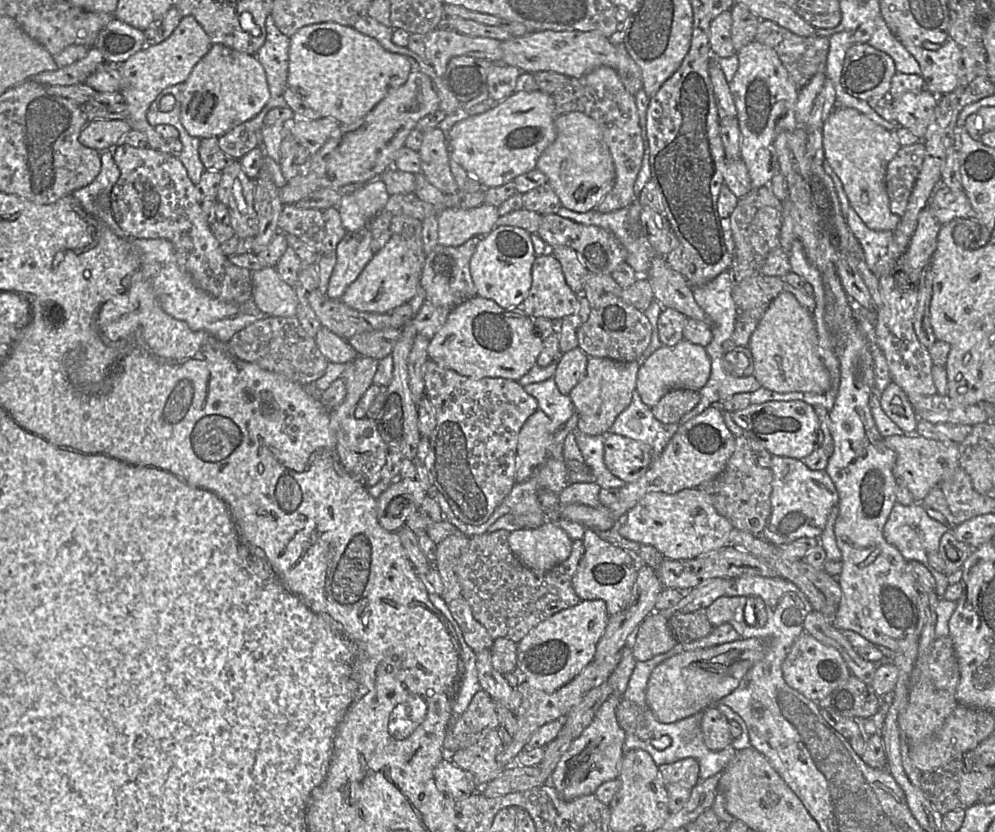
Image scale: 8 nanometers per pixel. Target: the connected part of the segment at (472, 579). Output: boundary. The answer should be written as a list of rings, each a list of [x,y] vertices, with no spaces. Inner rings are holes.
[[[497,530],[470,537],[466,550],[461,554],[452,571],[457,577],[460,592],[471,607],[473,617],[486,628],[490,637],[493,640],[502,637],[518,643],[540,622],[582,601],[572,587],[572,577],[585,548],[582,540],[574,540],[571,554],[565,561],[543,574],[536,574],[513,554],[508,544],[509,534],[509,531]]]

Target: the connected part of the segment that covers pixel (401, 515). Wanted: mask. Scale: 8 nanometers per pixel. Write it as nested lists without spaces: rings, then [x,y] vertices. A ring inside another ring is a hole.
[[[397,478],[377,498],[377,518],[390,532],[399,531],[427,494],[419,480]]]

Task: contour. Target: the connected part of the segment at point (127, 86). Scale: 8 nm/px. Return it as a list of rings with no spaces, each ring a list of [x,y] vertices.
[[[192,16],[182,17],[173,33],[159,44],[145,46],[122,64],[119,64],[120,92],[127,105],[131,128],[147,136],[149,148],[163,152],[155,127],[147,121],[152,102],[166,88],[184,83],[195,65],[209,51],[212,42],[202,26]]]

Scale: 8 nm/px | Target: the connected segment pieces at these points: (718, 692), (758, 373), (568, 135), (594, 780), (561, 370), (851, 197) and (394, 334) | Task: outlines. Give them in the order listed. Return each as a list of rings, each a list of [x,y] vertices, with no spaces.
[[[748,638],[675,655],[659,664],[650,674],[646,688],[647,706],[663,724],[671,724],[703,712],[710,706],[717,706],[719,700],[738,687],[768,648],[768,640]]]
[[[781,292],[769,305],[759,321],[747,346],[752,355],[753,376],[764,388],[776,392],[811,392],[825,393],[831,388],[831,377],[825,367],[818,349],[818,336],[812,312],[804,307],[790,292]]]
[[[580,112],[557,116],[555,129],[556,138],[543,151],[535,169],[547,177],[547,183],[559,197],[562,207],[579,213],[595,209],[606,194],[612,190],[615,182],[615,167],[603,133],[592,118]]]
[[[611,694],[597,710],[591,724],[571,742],[562,755],[549,778],[549,783],[562,799],[571,801],[582,796],[594,795],[600,785],[618,778],[625,754],[626,734],[617,723],[615,711],[622,699]]]
[[[580,348],[561,354],[553,378],[559,391],[568,395],[583,378],[589,357]]]
[[[836,105],[822,127],[826,163],[843,184],[851,208],[871,230],[894,231],[901,217],[891,211],[885,175],[888,163],[902,147],[892,131],[852,108]]]
[[[388,328],[362,333],[349,339],[359,356],[382,360],[390,355],[401,335],[401,329]]]

